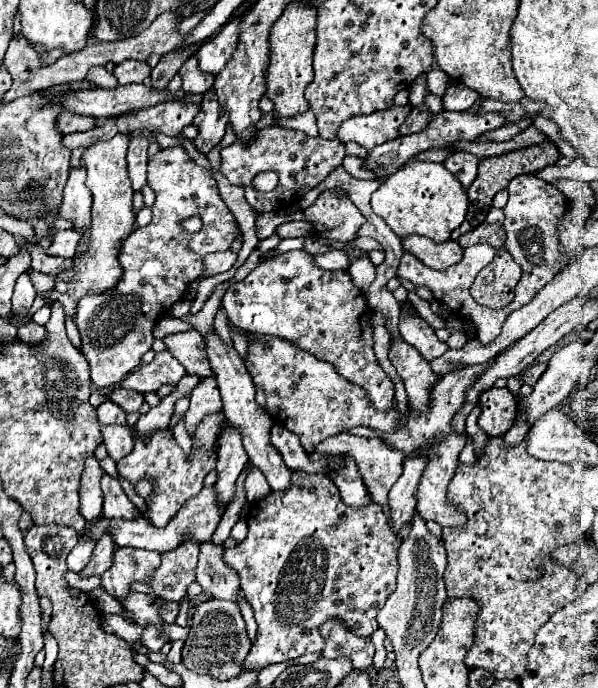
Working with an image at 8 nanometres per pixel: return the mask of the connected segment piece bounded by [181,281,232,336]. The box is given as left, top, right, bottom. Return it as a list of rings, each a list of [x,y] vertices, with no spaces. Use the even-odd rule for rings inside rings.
[[[231,281],[218,284],[211,297],[197,314],[187,314],[181,319],[193,325],[203,336],[215,332],[214,318],[218,311],[218,307],[222,302],[224,293],[231,284]]]

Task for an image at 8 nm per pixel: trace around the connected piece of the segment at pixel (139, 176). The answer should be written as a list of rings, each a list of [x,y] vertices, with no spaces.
[[[138,135],[132,137],[128,147],[128,173],[134,183],[134,191],[142,191],[142,187],[146,185],[146,163],[148,163],[146,147],[148,141]]]

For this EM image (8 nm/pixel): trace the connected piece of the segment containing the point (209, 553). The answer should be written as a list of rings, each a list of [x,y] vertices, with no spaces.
[[[212,541],[200,543],[196,581],[202,585],[204,593],[212,599],[228,599],[238,601],[236,589],[240,587],[238,575],[232,567],[228,567],[222,559],[224,547],[214,545]]]

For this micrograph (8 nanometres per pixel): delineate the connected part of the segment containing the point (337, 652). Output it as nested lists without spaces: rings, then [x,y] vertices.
[[[332,617],[326,623],[318,627],[320,635],[324,637],[324,651],[322,657],[334,659],[334,657],[348,657],[354,667],[368,669],[372,667],[372,657],[374,657],[374,645],[370,637],[358,637],[350,631],[350,627],[344,623],[340,617]]]

